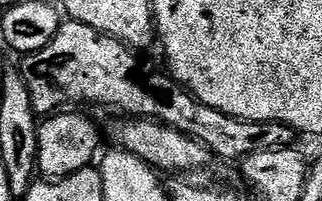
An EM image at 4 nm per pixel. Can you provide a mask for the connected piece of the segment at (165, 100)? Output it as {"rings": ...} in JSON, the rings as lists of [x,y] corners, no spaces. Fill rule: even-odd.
{"rings":[[[66,19],[59,26],[55,38],[51,38],[51,42],[47,42],[47,46],[43,46],[43,50],[20,57],[19,71],[27,88],[27,94],[31,96],[33,111],[41,118],[56,113],[66,106],[76,105],[73,104],[76,100],[86,100],[89,104],[106,104],[107,107],[114,108],[117,112],[125,112],[121,114],[126,117],[155,120],[157,123],[171,126],[183,134],[194,136],[200,144],[209,148],[218,161],[240,162],[246,156],[259,154],[261,150],[284,148],[294,143],[294,129],[289,128],[286,124],[256,124],[253,120],[236,120],[233,116],[223,114],[218,108],[207,106],[192,92],[174,83],[168,75],[165,75],[166,77],[141,76],[140,70],[137,69],[137,56],[138,53],[130,50],[123,42],[119,42],[83,22]]]}

